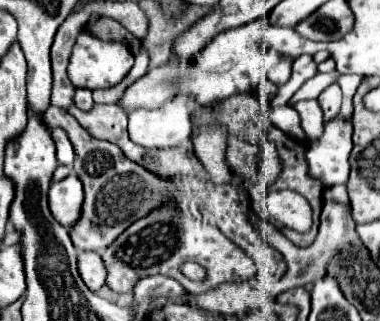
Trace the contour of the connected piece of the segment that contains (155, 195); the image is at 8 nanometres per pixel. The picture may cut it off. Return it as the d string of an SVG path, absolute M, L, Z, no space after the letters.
M47 106L45 112L41 112L41 120L49 130L63 128L69 134L69 140L77 152L75 174L81 178L85 186L83 216L71 230L71 240L77 248L103 252L125 228L129 228L137 218L143 218L149 210L157 210L157 206L169 202L181 202L191 210L195 210L197 214L201 214L205 222L217 226L229 240L233 240L249 256L253 256L261 272L273 276L285 274L287 266L281 253L263 244L257 230L247 218L247 202L245 202L247 190L239 180L235 186L229 184L217 186L213 182L203 182L197 176L175 178L173 182L169 182L169 178L157 178L155 174L149 174L149 170L145 170L141 164L125 158L119 146L93 138L87 130L79 126L79 122L67 110L61 110L57 106Z

